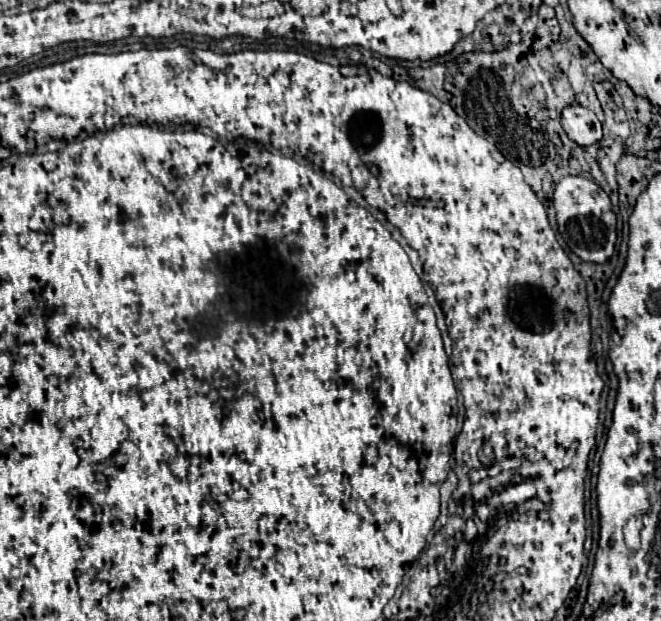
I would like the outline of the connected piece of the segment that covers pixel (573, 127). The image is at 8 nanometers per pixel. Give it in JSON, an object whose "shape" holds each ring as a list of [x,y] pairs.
{"shape":[[[568,105],[562,111],[562,127],[568,133],[568,137],[572,137],[572,141],[576,141],[578,145],[594,145],[596,141],[602,139],[602,125],[598,121],[598,117],[582,107],[582,105]]]}

